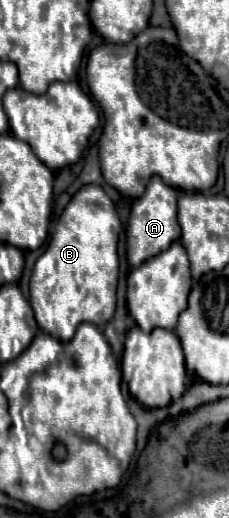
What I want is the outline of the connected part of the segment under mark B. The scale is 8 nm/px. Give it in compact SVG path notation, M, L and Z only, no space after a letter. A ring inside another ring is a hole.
M99 185L81 187L69 205L65 207L61 219L55 225L47 251L37 259L31 275L31 307L39 327L51 337L67 343L73 339L79 323L87 321L93 325L103 325L111 321L115 313L115 293L119 277L119 259L117 259L117 239L121 233L121 221L115 211L113 201L105 195Z

